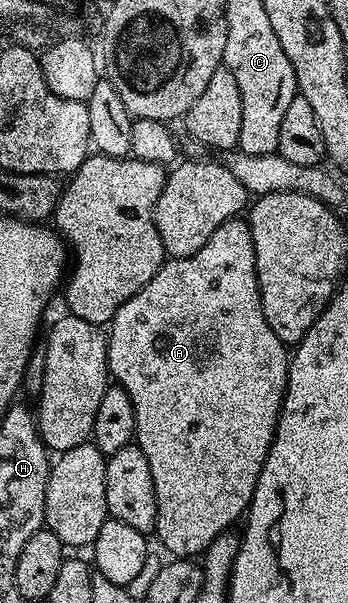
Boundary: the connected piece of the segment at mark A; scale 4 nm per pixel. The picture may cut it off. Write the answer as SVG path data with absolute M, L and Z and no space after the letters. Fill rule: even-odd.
M237 216L226 220L226 224L222 224L214 232L214 236L210 236L210 240L206 240L206 244L194 256L189 258L174 258L165 261L164 265L150 280L150 284L146 284L134 296L130 296L130 300L126 300L126 304L122 304L118 308L118 312L112 317L110 329L107 331L108 340L108 372L114 379L115 385L120 386L130 396L130 400L134 404L134 420L136 421L136 437L135 445L142 448L142 452L146 456L146 460L150 464L150 476L154 476L154 492L156 493L156 529L155 537L160 537L160 542L169 550L169 555L175 556L180 560L188 560L193 556L203 555L208 549L209 544L222 533L225 533L236 521L241 521L242 515L247 511L252 497L256 491L256 481L264 467L264 461L268 455L268 450L272 446L272 437L276 434L276 422L280 419L280 406L284 403L284 389L288 386L288 364L290 361L289 347L277 336L270 328L270 324L264 315L264 309L260 307L260 285L256 279L256 257L254 256L254 240L252 239L252 228L247 221L243 222L243 217Z

